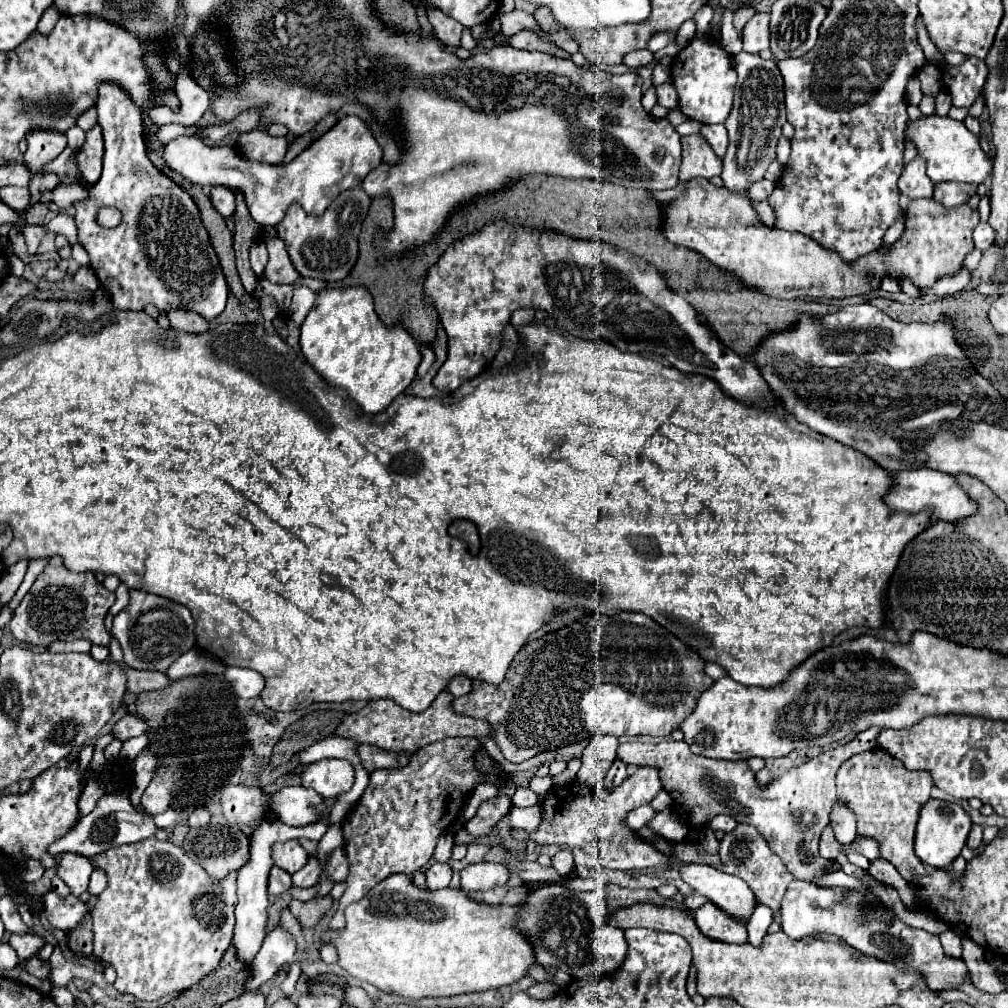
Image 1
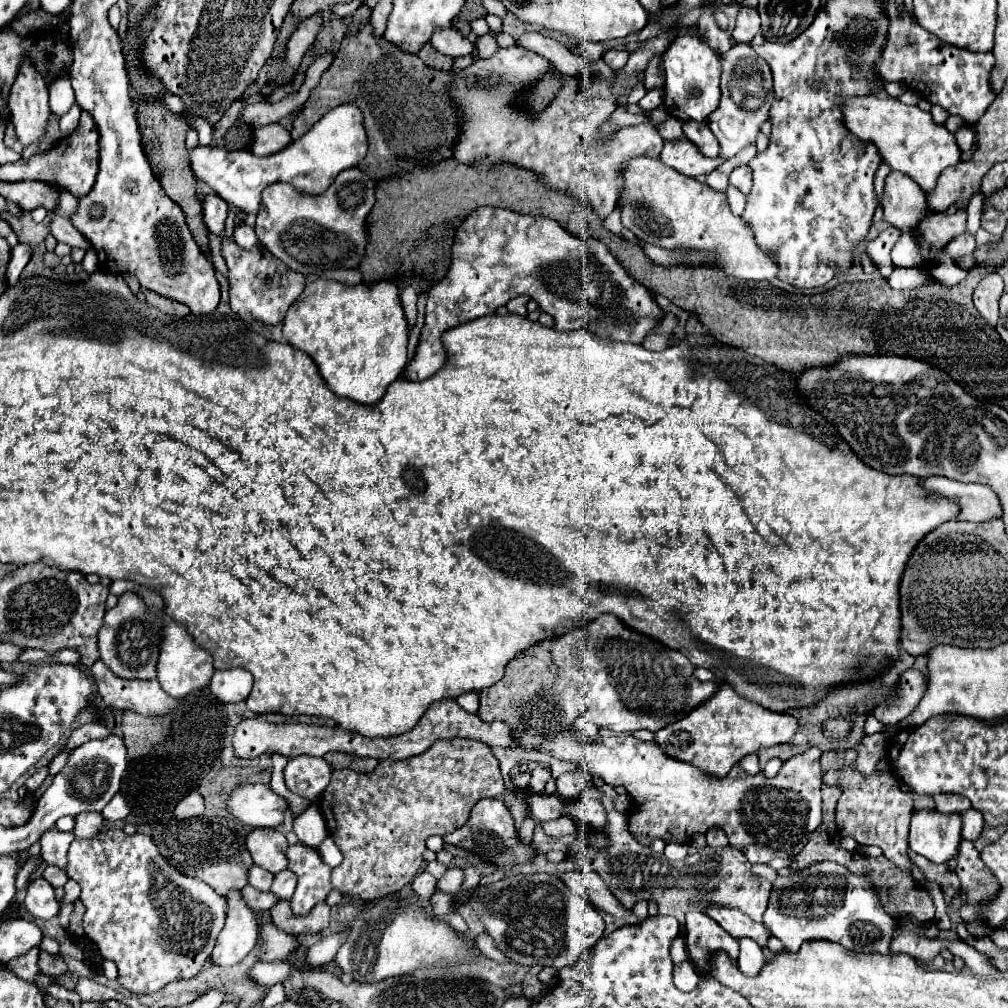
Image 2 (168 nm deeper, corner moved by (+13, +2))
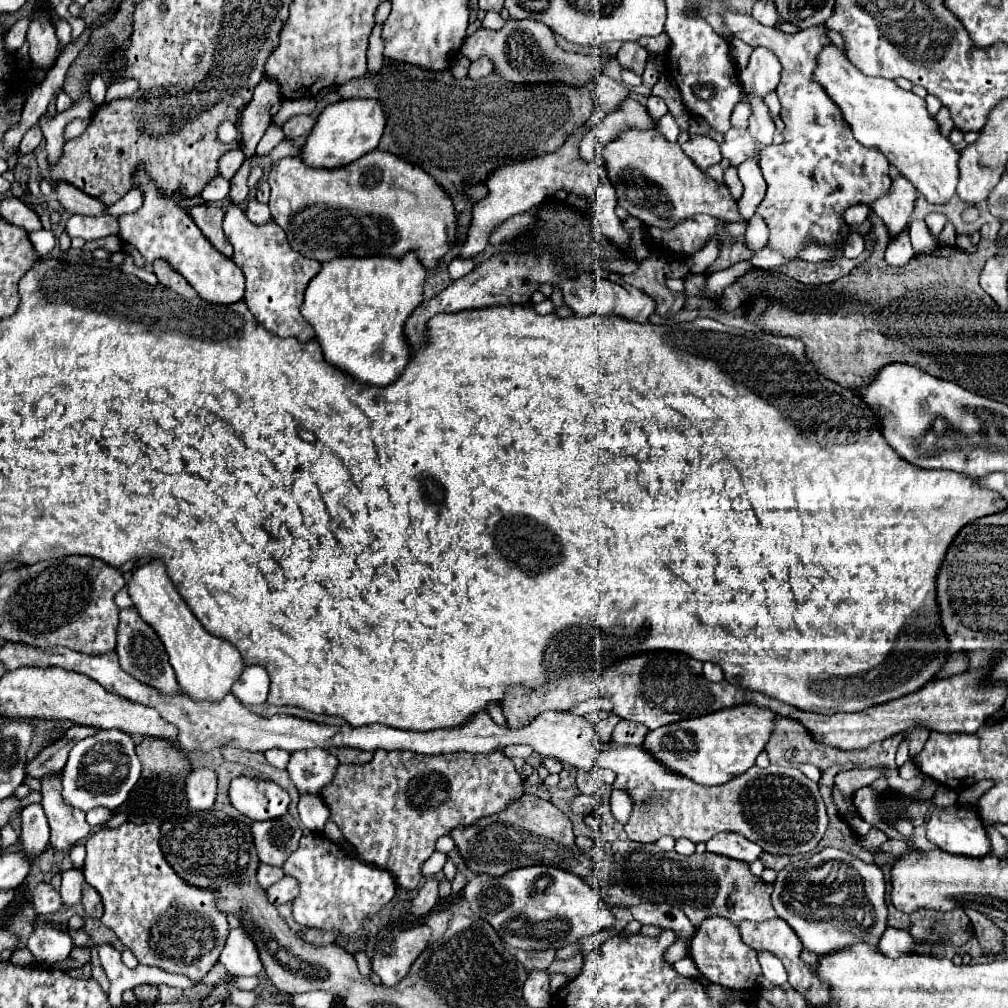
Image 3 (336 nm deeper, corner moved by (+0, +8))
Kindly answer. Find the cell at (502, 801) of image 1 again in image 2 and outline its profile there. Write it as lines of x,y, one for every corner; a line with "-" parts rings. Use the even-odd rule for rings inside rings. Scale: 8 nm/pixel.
481,799
473,809
471,815
467,819
467,823
459,829
455,829
453,833
443,837
445,843
463,847
475,855
479,855
485,861
497,863
499,867
509,865
509,863
523,863
527,859
531,859
533,847
523,845
517,837
515,837
515,825
513,825
513,817
509,813
509,809
505,807
505,803
501,799

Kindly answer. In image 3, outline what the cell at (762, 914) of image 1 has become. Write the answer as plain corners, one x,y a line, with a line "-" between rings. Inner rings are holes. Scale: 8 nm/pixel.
762,953
762,957
758,957
758,961
760,961
760,967
762,967
762,975
764,975
764,979
770,981
770,985
780,987
788,981
784,965
774,955

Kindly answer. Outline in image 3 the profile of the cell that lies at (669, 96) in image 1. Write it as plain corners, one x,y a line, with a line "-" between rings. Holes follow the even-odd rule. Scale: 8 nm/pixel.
654,95
648,97
648,105
646,105
646,109
648,109
648,115
650,115
654,121
662,119
662,117
668,113
666,103
664,103
660,97
654,97

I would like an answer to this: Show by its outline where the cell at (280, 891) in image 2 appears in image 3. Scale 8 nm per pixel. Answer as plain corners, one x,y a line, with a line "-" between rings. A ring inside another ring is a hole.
284,877
274,887
268,887
266,895
268,895
268,901
276,907
282,903
290,903
298,895
298,881
294,881
292,877

